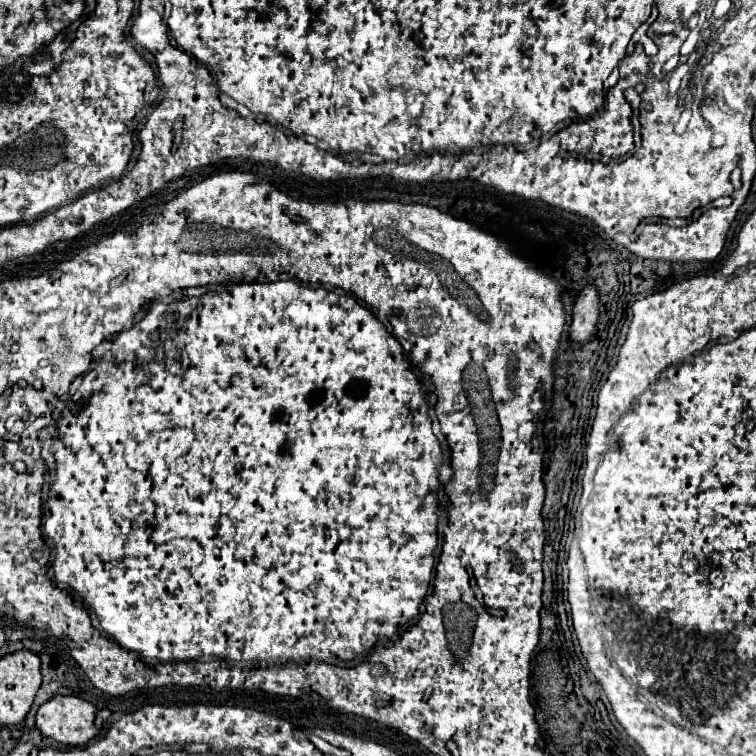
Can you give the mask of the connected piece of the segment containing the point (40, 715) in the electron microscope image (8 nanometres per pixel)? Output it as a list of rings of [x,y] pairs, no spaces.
[[[53,697],[37,711],[37,729],[67,747],[91,741],[101,727],[95,725],[97,709],[77,697]]]

